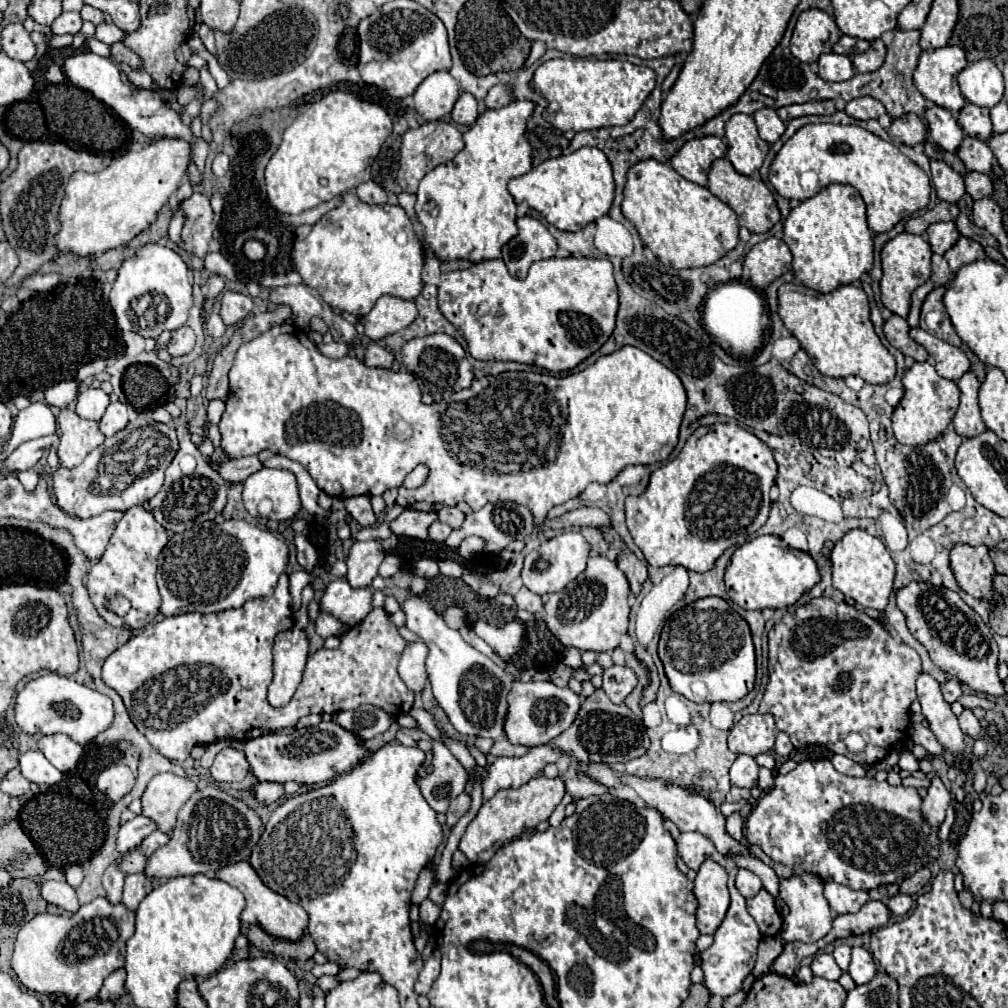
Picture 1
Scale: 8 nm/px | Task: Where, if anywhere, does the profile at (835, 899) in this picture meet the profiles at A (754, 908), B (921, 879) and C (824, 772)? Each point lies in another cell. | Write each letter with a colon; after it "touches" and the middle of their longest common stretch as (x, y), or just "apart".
A: apart
B: apart
C: touches (847, 886)

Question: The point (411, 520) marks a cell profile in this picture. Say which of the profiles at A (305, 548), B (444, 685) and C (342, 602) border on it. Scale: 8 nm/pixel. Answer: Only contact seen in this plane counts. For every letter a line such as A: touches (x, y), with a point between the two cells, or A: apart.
A: apart
B: apart
C: apart

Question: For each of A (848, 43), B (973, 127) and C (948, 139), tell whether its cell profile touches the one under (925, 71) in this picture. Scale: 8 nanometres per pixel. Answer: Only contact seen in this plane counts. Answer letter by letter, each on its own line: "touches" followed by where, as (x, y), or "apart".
A: apart
B: touches (961, 108)
C: touches (943, 107)

